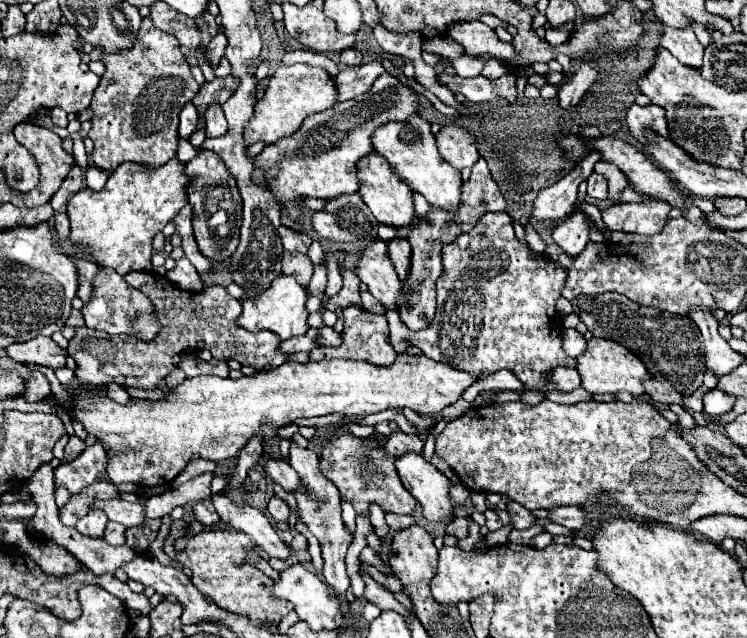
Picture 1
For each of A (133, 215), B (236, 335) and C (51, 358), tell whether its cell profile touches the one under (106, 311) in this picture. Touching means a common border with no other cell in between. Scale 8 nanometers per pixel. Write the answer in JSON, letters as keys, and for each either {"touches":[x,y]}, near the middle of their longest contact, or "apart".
{"A":{"touches":[113,269]},"B":{"touches":[124,334]},"C":"apart"}

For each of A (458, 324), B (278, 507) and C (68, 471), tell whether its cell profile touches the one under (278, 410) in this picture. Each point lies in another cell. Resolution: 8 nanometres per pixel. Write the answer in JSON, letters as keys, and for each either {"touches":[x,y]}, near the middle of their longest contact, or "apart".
{"A":{"touches":[451,366]},"B":"apart","C":{"touches":[106,453]}}

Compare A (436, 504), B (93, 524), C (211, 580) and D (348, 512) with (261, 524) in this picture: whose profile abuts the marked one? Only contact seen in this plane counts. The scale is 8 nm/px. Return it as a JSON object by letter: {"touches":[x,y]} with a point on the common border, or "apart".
{"A":"apart","B":"apart","C":{"touches":[244,533]},"D":"apart"}

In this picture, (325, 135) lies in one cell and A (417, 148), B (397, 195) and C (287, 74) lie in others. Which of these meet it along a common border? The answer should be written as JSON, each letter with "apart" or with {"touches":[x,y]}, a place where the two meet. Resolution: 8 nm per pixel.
{"A":{"touches":[385,123]},"B":{"touches":[357,169]},"C":{"touches":[301,124]}}

